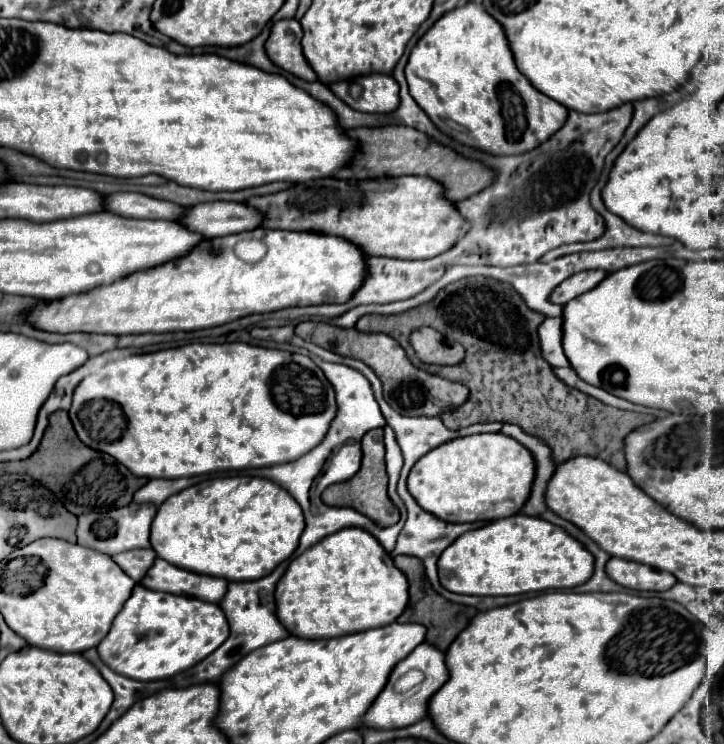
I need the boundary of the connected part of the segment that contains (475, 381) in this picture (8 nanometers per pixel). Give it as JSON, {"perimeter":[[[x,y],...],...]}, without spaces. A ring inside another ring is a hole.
{"perimeter":[[[469,277],[469,279],[461,279],[457,283],[447,285],[443,291],[439,291],[439,295],[431,303],[425,303],[423,307],[415,307],[403,315],[385,315],[385,317],[383,315],[365,315],[363,319],[359,319],[355,329],[363,331],[363,333],[391,335],[405,349],[409,361],[415,367],[421,367],[421,369],[425,369],[433,375],[439,375],[443,379],[449,379],[449,381],[459,381],[469,387],[471,395],[469,395],[467,403],[463,403],[455,413],[441,415],[443,423],[449,429],[463,429],[473,423],[489,423],[489,421],[515,423],[515,425],[523,427],[527,433],[543,437],[551,445],[553,459],[557,463],[565,463],[567,459],[573,459],[579,455],[589,455],[589,457],[599,457],[599,459],[607,461],[611,467],[615,467],[619,471],[625,471],[627,469],[625,451],[623,451],[625,437],[633,429],[641,427],[641,423],[645,423],[643,417],[647,417],[647,415],[609,407],[609,405],[597,401],[595,397],[589,397],[589,395],[565,385],[561,379],[557,379],[551,365],[541,355],[537,327],[543,323],[543,319],[545,319],[545,315],[529,309],[525,305],[523,297],[509,283],[501,283],[501,281],[495,281],[489,277]],[[425,325],[437,329],[439,333],[457,335],[457,341],[465,347],[465,359],[451,367],[425,365],[425,363],[417,361],[413,349],[409,347],[409,333],[419,327],[425,327]]]}

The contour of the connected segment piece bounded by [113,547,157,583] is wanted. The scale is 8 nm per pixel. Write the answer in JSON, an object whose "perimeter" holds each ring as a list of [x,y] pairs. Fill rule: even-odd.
{"perimeter":[[[149,547],[149,549],[135,549],[135,551],[125,551],[119,555],[113,555],[113,561],[135,581],[139,583],[147,571],[151,569],[151,565],[155,563],[157,553]]]}

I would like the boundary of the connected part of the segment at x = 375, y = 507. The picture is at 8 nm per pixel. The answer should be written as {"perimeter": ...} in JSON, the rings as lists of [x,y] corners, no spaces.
{"perimeter":[[[371,429],[363,435],[361,441],[363,447],[363,463],[361,469],[357,471],[357,475],[353,475],[349,481],[343,483],[335,483],[329,485],[321,499],[327,505],[335,505],[335,507],[353,507],[359,513],[371,517],[375,523],[381,523],[381,527],[393,525],[399,521],[399,509],[393,505],[393,501],[387,495],[387,471],[385,471],[385,443],[383,443],[383,429]]]}

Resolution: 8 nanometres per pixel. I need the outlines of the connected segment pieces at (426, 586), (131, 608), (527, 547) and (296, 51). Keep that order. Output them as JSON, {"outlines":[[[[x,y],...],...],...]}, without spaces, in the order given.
{"outlines":[[[[397,555],[393,557],[393,561],[397,563],[397,567],[405,573],[405,577],[409,579],[409,607],[405,609],[405,615],[401,615],[397,621],[407,623],[407,621],[417,621],[421,625],[427,627],[427,639],[429,643],[433,643],[435,647],[439,647],[441,651],[447,651],[447,647],[451,645],[451,641],[469,625],[469,621],[475,617],[477,609],[475,607],[467,607],[467,605],[457,605],[451,603],[447,599],[443,599],[437,591],[433,591],[429,579],[425,577],[425,567],[423,561],[419,561],[413,555]]],[[[135,585],[131,597],[115,617],[111,631],[97,649],[101,659],[113,671],[119,671],[119,675],[139,681],[157,681],[191,669],[211,655],[227,637],[229,625],[219,605]]],[[[513,515],[485,527],[467,531],[439,557],[439,581],[447,591],[463,595],[519,595],[547,589],[571,589],[583,585],[595,569],[593,555],[575,537],[557,525]]],[[[281,19],[273,23],[265,49],[269,59],[285,71],[299,75],[307,81],[317,79],[317,73],[311,69],[301,51],[301,25],[297,19]]]]}

